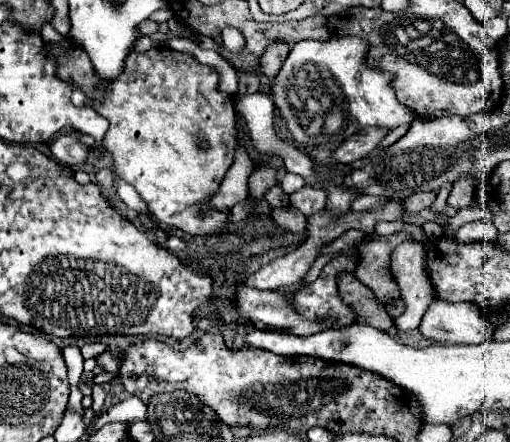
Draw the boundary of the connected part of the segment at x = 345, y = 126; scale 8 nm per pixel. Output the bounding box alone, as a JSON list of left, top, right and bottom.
[269,35,415,145]

